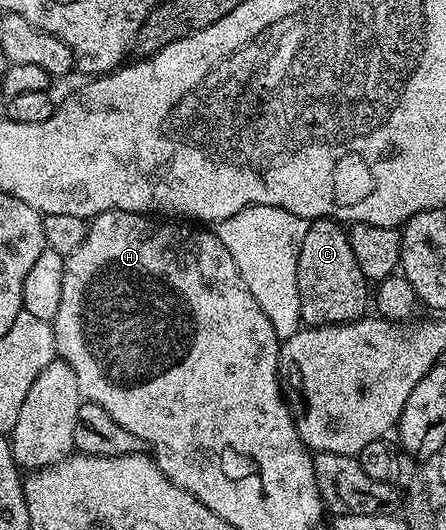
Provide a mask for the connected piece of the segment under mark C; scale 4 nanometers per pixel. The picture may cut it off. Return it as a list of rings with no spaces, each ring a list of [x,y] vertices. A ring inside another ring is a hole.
[[[316,219],[302,239],[302,251],[298,251],[298,291],[300,292],[300,320],[305,326],[344,325],[348,321],[359,321],[370,309],[370,282],[362,275],[354,251],[350,251],[350,239],[345,226],[331,219]]]

